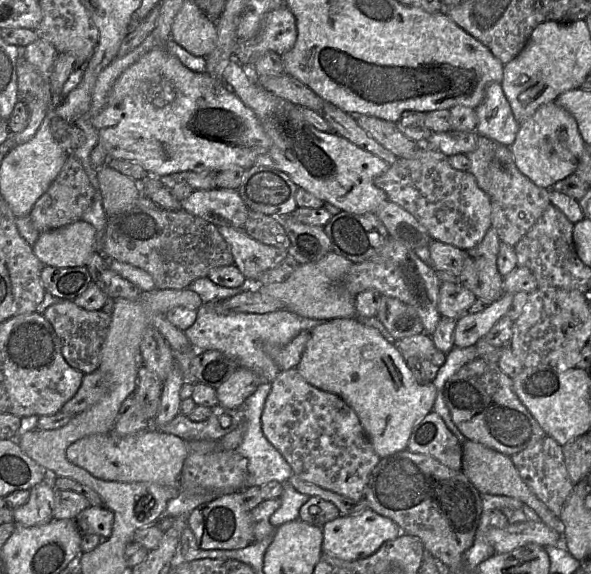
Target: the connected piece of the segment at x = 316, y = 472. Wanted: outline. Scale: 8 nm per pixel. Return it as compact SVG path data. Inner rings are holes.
M297 368L280 371L271 382L261 426L267 440L281 453L300 479L353 500L363 498L369 476L381 458L375 453L354 410L339 396L307 383Z

